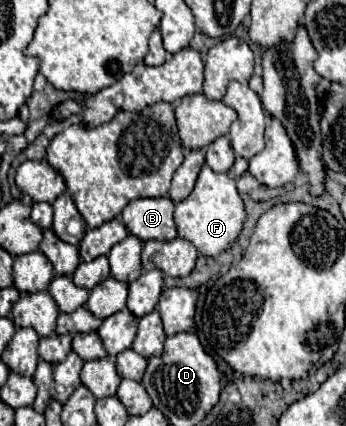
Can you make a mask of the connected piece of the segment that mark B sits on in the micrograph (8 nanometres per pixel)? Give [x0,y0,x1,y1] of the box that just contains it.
[121,196,177,240]

